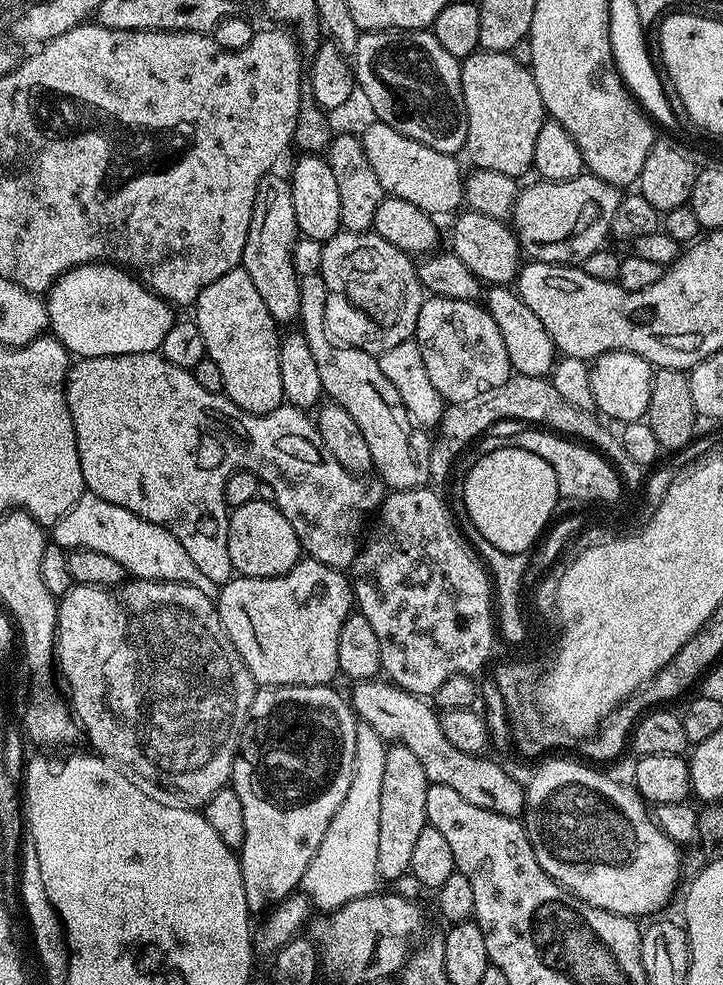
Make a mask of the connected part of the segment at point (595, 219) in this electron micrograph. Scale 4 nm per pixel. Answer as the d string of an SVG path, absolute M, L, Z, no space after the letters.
M591 174L573 180L537 179L535 183L519 189L510 217L523 255L541 264L583 265L590 254L605 247L604 239L609 239L614 213L622 199L621 189Z

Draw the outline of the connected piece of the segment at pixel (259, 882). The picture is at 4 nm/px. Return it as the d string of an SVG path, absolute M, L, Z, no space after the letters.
M327 684L289 688L260 686L254 694L230 781L242 801L246 821L246 838L238 850L238 859L249 913L267 913L300 888L306 866L310 866L318 846L322 846L326 826L338 814L338 806L342 806L352 785L358 717L351 703L334 689Z

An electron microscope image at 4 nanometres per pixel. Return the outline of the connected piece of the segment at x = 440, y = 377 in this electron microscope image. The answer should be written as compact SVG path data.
M428 296L422 310L418 310L418 326L414 337L418 350L422 350L422 362L426 362L426 374L434 390L448 404L471 402L490 390L498 390L512 377L512 363L506 354L506 342L498 334L494 318L490 318L487 307L470 300L455 300L441 296Z

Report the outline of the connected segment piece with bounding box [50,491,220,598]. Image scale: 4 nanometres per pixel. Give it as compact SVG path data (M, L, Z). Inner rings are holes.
M85 491L78 502L51 529L51 539L65 550L85 548L98 550L98 554L107 554L124 567L129 577L137 580L165 580L171 584L189 584L202 594L215 598L220 592L220 585L210 582L197 564L191 560L190 554L182 547L182 542L170 534L162 526L154 522L146 522L138 514L126 510L122 506L114 506L114 502L106 502L90 491Z

